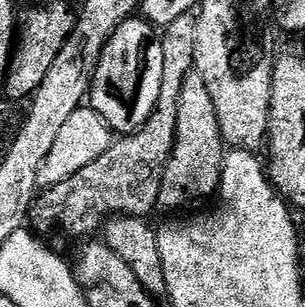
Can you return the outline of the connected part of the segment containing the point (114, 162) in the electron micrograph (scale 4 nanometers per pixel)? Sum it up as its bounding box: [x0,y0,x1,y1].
[31,16,197,235]

